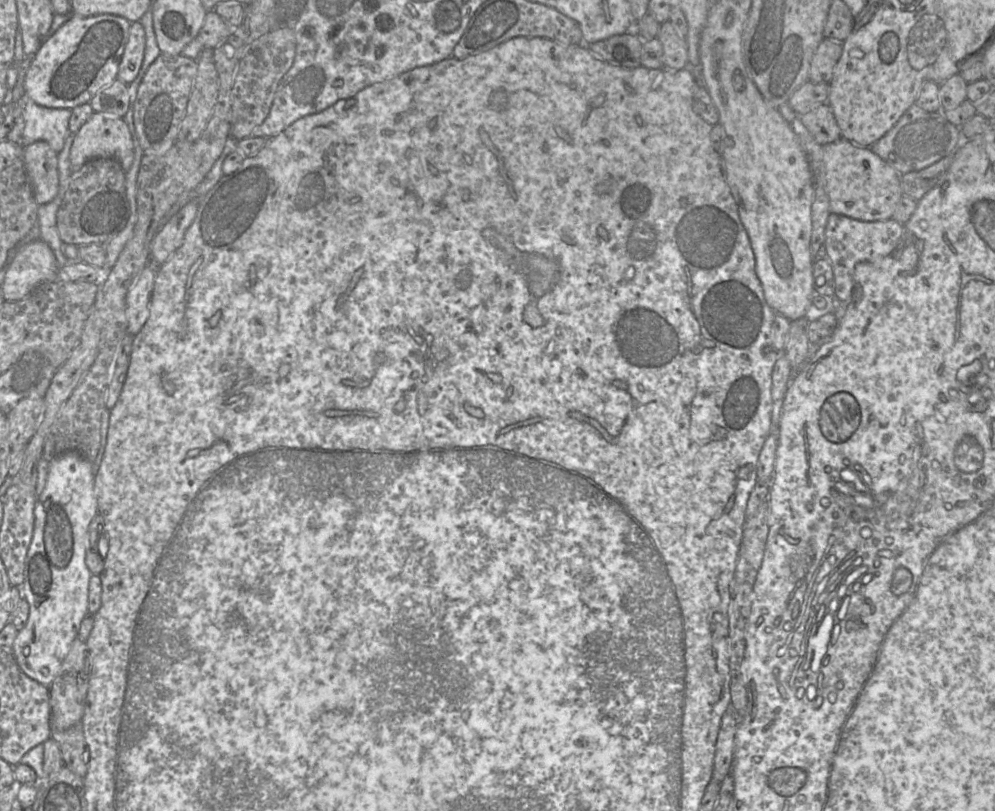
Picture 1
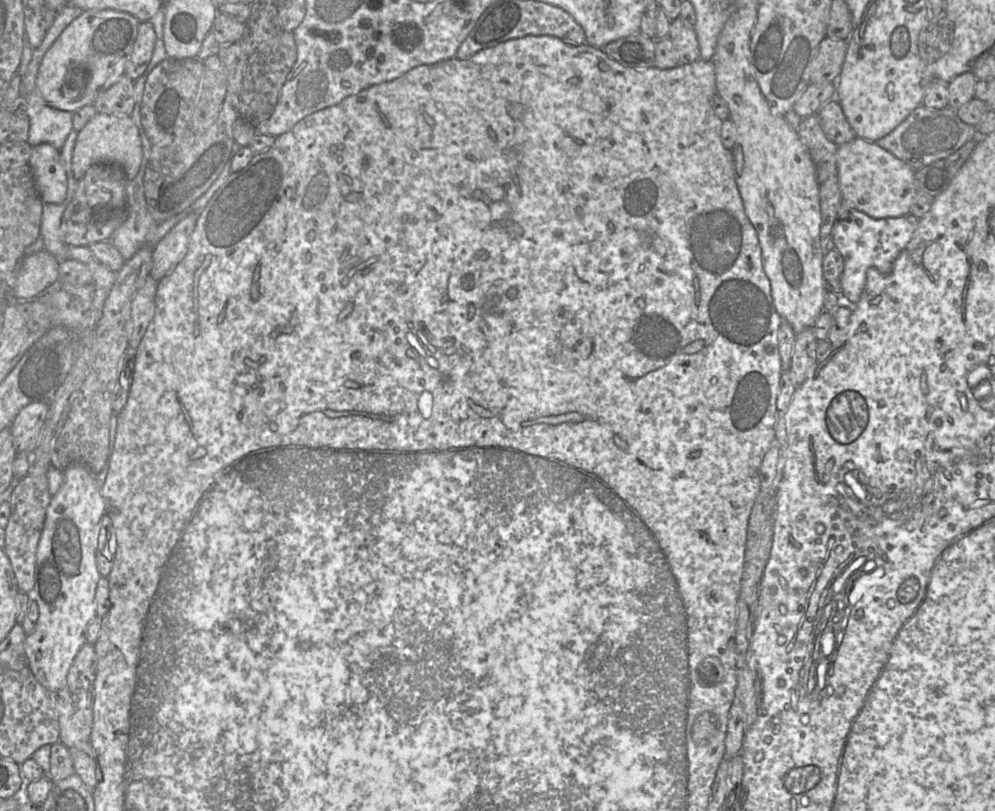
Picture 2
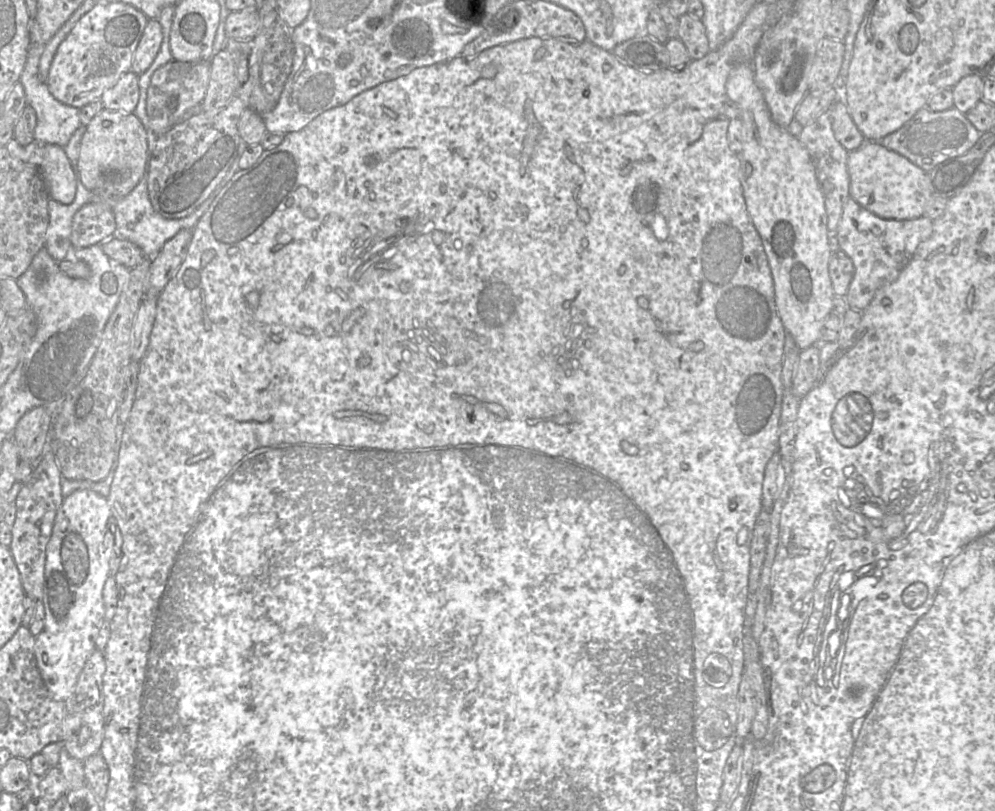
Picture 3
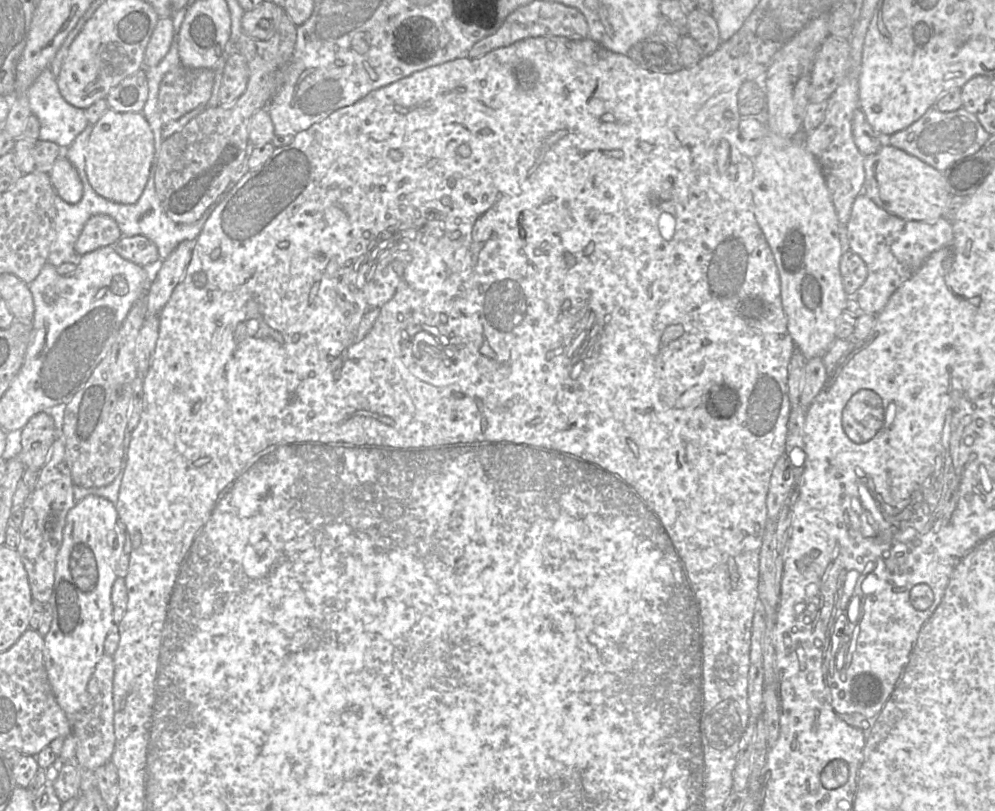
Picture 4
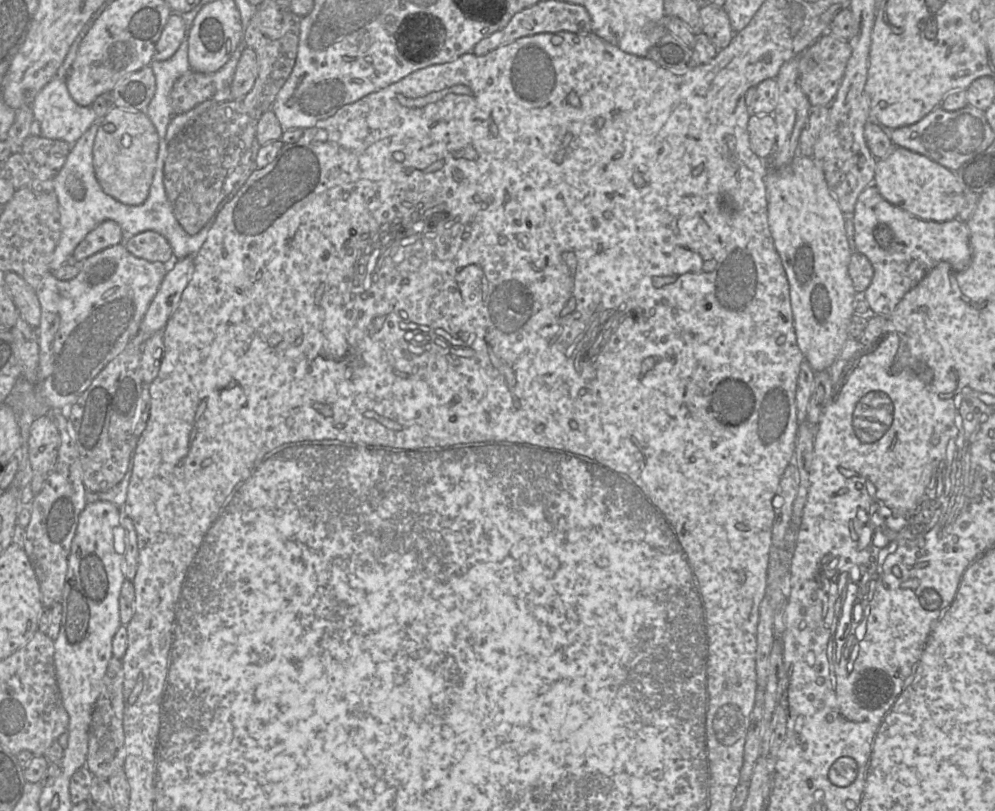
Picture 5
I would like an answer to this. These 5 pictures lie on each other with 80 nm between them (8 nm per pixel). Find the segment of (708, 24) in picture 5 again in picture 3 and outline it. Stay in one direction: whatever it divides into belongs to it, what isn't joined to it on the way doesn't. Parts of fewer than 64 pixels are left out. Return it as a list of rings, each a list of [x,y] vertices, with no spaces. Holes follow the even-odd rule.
[[[685,14],[678,20],[677,38],[685,45],[691,61],[705,57],[710,49],[706,29],[701,19]]]

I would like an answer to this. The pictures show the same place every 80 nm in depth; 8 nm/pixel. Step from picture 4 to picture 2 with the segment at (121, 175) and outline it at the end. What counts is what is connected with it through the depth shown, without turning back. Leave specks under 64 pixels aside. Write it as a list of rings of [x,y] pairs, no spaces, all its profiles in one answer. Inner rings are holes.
[[[97,112],[78,131],[72,155],[72,170],[74,177],[80,180],[93,164],[110,162],[119,165],[127,179],[131,180],[138,174],[142,159],[141,137],[131,116]]]

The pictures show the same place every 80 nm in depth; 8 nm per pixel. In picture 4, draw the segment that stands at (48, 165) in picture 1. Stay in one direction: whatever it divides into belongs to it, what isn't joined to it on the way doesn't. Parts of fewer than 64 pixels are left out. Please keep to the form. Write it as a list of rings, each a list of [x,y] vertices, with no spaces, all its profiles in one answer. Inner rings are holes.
[[[62,155],[56,160],[49,173],[55,193],[69,204],[77,204],[83,196],[83,185],[67,158]]]

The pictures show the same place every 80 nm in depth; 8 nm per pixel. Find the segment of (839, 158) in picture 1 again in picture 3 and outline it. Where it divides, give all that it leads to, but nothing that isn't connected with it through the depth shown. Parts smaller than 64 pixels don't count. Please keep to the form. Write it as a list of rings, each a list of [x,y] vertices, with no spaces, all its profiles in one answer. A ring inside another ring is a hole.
[[[865,140],[858,149],[850,151],[848,171],[850,197],[882,218],[897,220],[919,218],[932,196],[927,173],[879,141]]]

